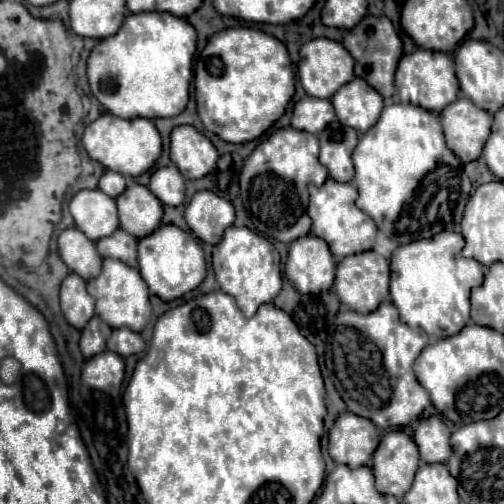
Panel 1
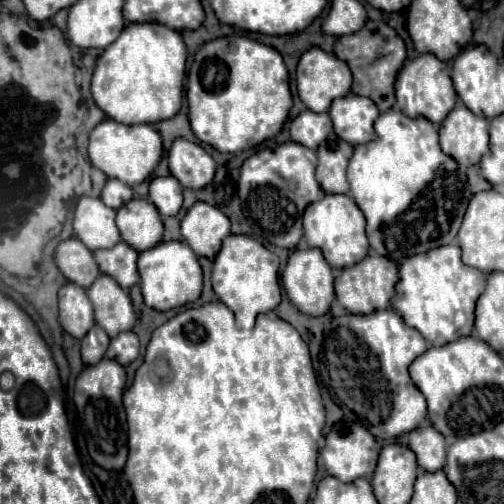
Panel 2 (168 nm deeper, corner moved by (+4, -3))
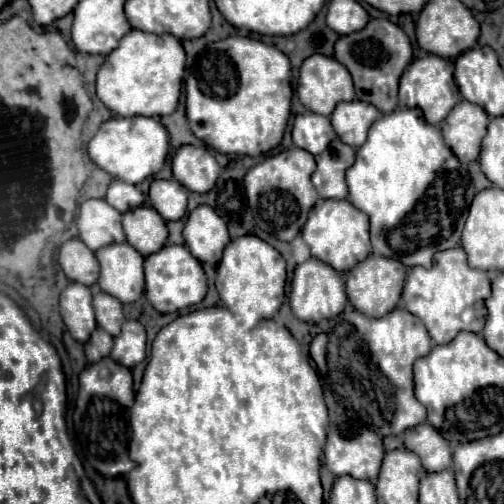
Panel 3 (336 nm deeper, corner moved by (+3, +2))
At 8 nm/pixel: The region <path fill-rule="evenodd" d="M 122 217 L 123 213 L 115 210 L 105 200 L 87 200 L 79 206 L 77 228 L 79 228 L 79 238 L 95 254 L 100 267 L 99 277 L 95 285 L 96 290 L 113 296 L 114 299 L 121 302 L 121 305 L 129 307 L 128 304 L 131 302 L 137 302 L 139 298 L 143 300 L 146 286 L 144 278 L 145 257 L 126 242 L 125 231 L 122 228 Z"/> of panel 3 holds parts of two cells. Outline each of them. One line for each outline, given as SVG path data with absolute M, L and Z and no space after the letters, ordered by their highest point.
M87 200L79 206L79 238L93 253L105 246L126 241L122 228L123 213L105 200Z
M126 241L100 248L94 254L100 267L97 291L113 296L126 307L139 298L143 300L144 256Z

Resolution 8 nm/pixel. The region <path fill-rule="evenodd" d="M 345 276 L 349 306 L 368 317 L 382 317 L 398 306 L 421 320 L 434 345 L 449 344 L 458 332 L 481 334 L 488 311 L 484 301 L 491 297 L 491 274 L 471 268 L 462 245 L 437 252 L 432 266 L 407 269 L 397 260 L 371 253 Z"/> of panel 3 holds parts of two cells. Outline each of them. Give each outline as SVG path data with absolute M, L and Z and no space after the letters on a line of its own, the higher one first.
M462 245L437 252L429 268L409 269L400 306L421 320L434 345L449 344L458 332L482 333L488 315L484 301L492 294L491 278L490 272L469 266Z
M371 253L344 275L349 306L368 317L386 316L401 304L408 271L407 267L397 260Z

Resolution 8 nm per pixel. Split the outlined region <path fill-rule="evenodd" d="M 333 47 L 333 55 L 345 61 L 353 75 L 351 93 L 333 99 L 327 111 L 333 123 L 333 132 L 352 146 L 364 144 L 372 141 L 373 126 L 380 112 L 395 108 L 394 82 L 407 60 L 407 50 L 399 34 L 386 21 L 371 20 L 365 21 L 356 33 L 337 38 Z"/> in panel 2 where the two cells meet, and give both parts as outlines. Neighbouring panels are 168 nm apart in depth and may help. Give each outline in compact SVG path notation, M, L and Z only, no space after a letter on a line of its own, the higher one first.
M367 20L356 33L337 38L333 47L333 55L345 61L352 72L351 93L372 98L380 112L395 108L394 82L407 60L407 50L399 34L386 21Z
M348 93L344 97L333 99L327 112L337 137L344 138L352 146L372 141L373 126L380 116L372 98Z

